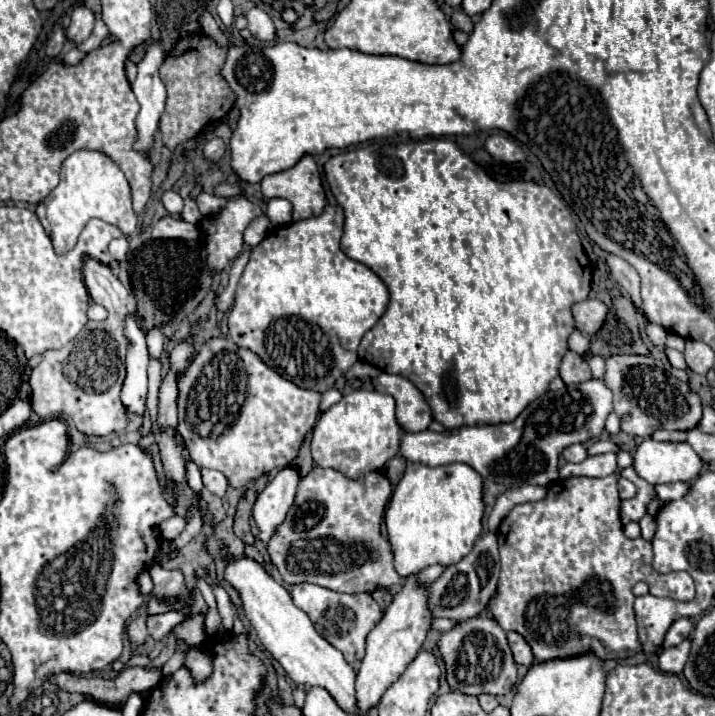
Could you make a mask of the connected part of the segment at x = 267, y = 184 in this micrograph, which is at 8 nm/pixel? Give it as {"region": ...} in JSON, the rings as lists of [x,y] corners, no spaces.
{"region":[[[310,154],[302,156],[296,166],[264,176],[262,194],[266,198],[286,198],[294,206],[294,220],[318,216],[326,204],[318,166]]]}

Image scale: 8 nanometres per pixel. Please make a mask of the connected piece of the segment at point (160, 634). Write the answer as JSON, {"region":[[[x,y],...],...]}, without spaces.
{"region":[[[164,612],[158,616],[148,616],[146,626],[148,626],[148,634],[154,640],[162,640],[176,624],[180,624],[186,616],[182,612]]]}

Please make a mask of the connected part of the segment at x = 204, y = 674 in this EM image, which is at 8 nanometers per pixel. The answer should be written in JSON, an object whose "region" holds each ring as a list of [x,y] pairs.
{"region":[[[190,648],[184,666],[192,670],[192,676],[196,682],[202,682],[212,674],[212,662],[202,648]]]}

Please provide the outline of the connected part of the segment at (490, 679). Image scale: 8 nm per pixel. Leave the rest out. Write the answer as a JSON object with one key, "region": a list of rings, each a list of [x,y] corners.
{"region":[[[470,618],[460,622],[452,630],[444,632],[438,640],[440,654],[446,662],[446,678],[454,692],[462,694],[506,694],[512,690],[518,678],[518,666],[510,652],[506,632],[494,618]]]}

